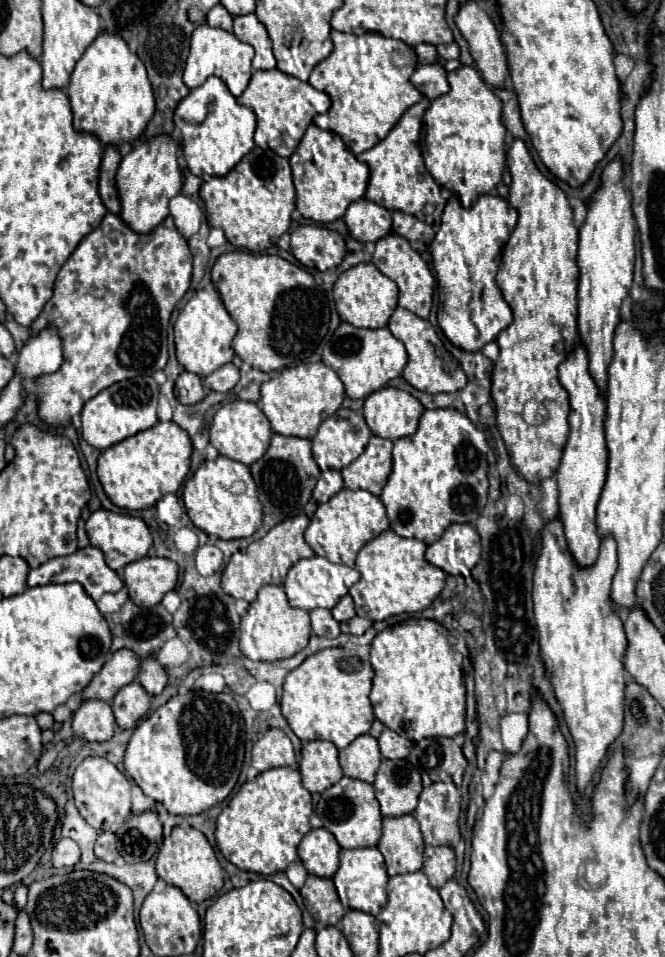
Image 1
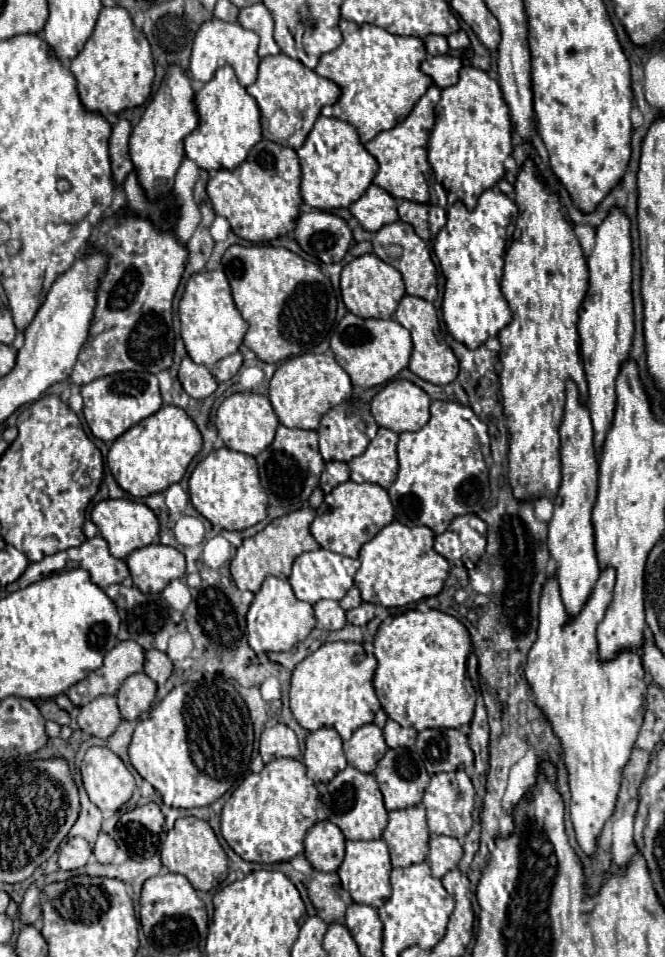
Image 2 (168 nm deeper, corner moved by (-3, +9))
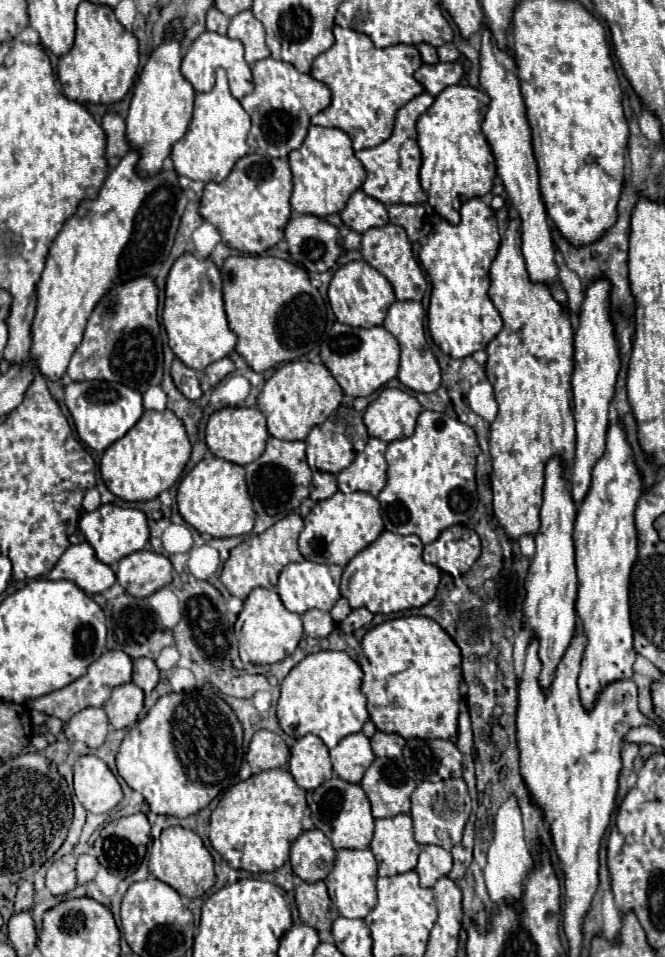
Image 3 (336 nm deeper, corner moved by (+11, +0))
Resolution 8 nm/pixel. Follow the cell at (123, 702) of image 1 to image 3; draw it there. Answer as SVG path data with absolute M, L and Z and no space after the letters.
M133 682L121 684L113 690L111 698L105 702L103 710L113 728L129 728L137 722L143 710L143 692Z

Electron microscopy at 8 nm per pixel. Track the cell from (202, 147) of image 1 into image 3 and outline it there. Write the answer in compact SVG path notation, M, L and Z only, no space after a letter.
M219 70L213 90L195 96L193 120L185 136L173 144L171 158L175 164L175 172L191 180L223 182L229 176L235 162L250 152L247 146L247 132L250 128L249 114L241 108L239 100L231 96L227 76L223 70Z

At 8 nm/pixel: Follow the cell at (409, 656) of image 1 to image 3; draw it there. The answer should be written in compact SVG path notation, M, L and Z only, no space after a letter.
M409 616L409 618L395 618L395 620L387 620L383 624L379 624L369 630L363 636L361 642L361 656L359 656L359 666L363 670L363 684L361 684L361 692L367 696L367 710L369 718L373 720L373 724L377 726L377 730L381 732L389 732L389 734L399 734L405 740L409 738L423 738L423 740L431 740L431 738L453 738L457 736L457 716L459 716L459 700L461 700L461 692L459 692L459 680L461 680L461 650L459 646L451 640L451 636L431 618L425 616Z

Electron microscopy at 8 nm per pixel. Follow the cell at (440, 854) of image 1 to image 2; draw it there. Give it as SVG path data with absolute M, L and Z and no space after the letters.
M431 837L429 847L431 853L427 857L427 863L437 879L441 879L447 871L455 869L463 857L463 849L455 837Z

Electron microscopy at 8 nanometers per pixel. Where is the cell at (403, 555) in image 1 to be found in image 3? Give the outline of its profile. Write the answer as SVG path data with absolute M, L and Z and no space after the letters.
M383 532L345 566L341 576L341 596L349 600L353 610L367 608L373 614L393 614L425 606L435 596L441 576L437 566L423 562L421 552L423 542L417 536Z

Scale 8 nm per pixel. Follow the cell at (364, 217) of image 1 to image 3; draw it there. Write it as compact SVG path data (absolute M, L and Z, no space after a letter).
M357 190L347 206L341 212L341 220L347 228L363 234L369 228L377 228L377 226L385 226L389 224L387 218L387 208L385 204L381 204L379 200L367 196L363 190Z

